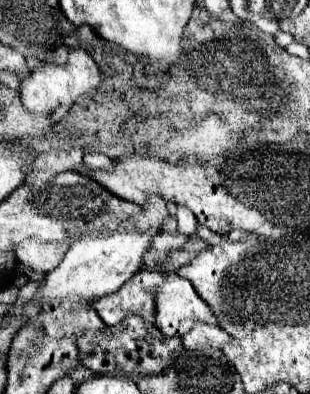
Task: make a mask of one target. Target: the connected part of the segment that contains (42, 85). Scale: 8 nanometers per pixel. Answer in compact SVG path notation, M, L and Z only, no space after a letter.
M72 50L66 64L46 62L40 68L36 68L34 72L30 72L28 78L22 78L20 96L22 96L22 104L30 112L50 114L62 104L74 106L80 100L84 100L86 96L94 96L98 92L98 88L100 88L100 82L102 82L100 70L98 70L96 62L92 60L92 56L86 50Z

